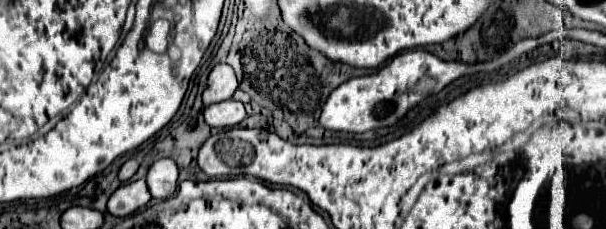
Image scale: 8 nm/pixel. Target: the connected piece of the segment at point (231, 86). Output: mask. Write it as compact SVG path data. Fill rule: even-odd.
M216 65L210 75L208 75L208 87L204 89L202 93L202 99L204 99L204 105L214 105L214 103L220 103L220 101L226 101L234 95L234 91L238 89L238 83L236 83L236 75L234 75L234 69L230 65Z

